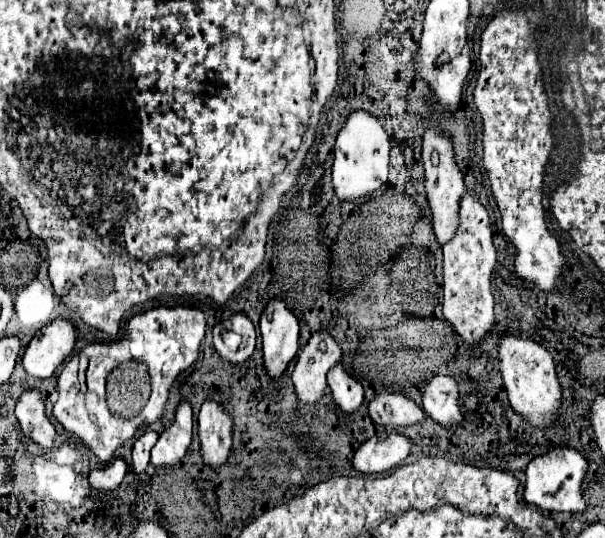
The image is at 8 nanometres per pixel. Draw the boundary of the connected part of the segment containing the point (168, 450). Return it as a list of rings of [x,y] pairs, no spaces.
[[[181,402],[173,424],[159,436],[157,444],[151,450],[151,464],[155,468],[179,464],[191,444],[191,428],[193,428],[191,406],[187,402]]]

